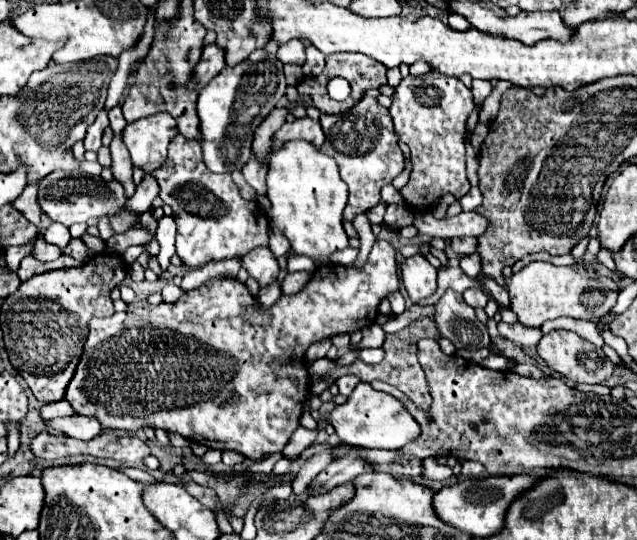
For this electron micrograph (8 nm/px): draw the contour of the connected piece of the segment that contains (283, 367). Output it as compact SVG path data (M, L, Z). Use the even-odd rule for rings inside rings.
M375 241L363 267L321 265L299 293L281 295L269 309L263 309L247 285L235 277L213 277L199 289L183 293L173 305L145 303L129 313L115 313L109 319L93 317L81 361L65 399L79 415L97 417L103 429L135 433L145 425L159 427L205 447L221 451L233 449L247 459L259 461L279 453L299 427L303 415L301 401L311 391L311 375L305 367L305 351L309 345L325 337L353 333L373 325L381 299L397 289L395 249L387 241ZM191 339L197 341L197 349L187 345Z

